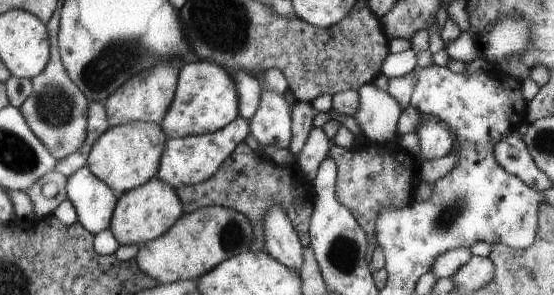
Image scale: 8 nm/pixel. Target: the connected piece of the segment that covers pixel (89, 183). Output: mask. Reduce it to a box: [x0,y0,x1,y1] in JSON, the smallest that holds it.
[67,164,119,233]

